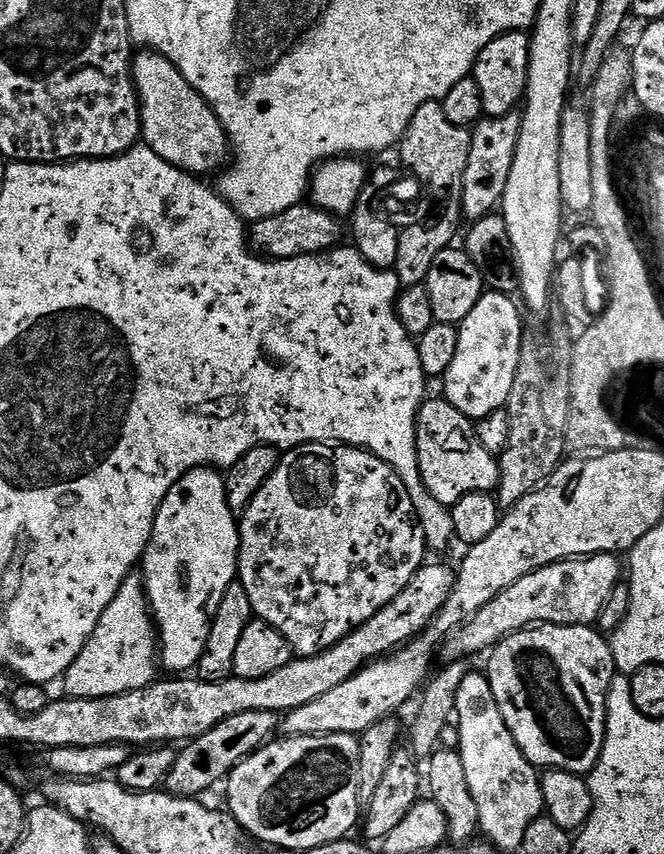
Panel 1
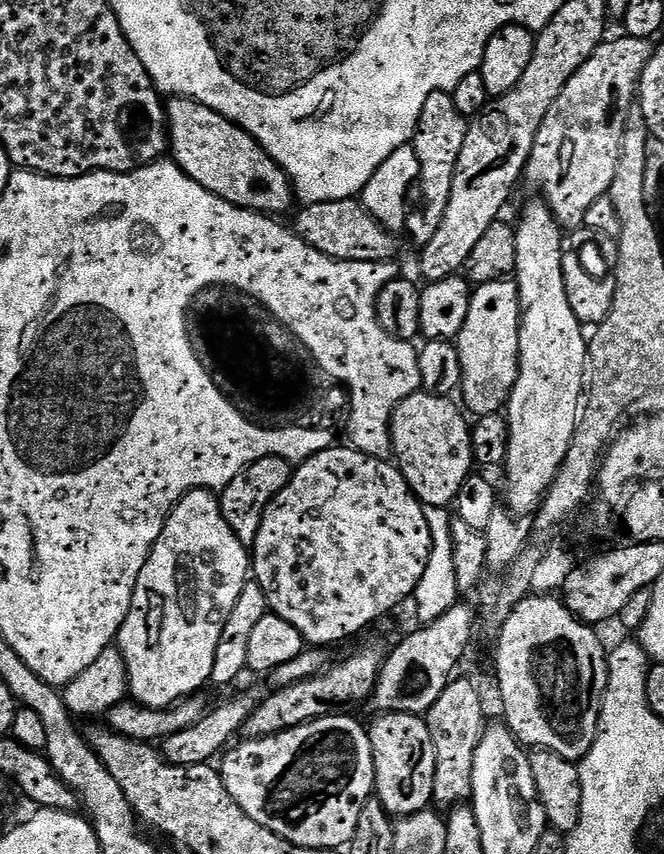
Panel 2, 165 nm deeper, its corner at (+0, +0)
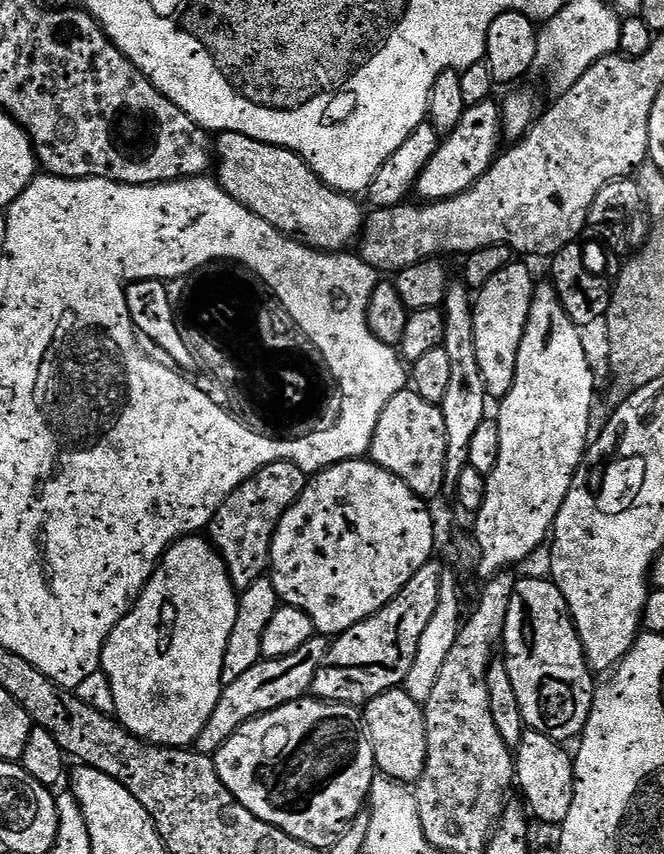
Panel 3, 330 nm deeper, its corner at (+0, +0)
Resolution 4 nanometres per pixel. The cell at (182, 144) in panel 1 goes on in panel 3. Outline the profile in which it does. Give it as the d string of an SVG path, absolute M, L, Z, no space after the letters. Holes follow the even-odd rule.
M222 132L214 140L214 173L220 188L246 210L258 214L278 231L315 248L317 252L340 254L362 231L363 213L351 195L336 192L312 172L296 152L279 148L237 132Z

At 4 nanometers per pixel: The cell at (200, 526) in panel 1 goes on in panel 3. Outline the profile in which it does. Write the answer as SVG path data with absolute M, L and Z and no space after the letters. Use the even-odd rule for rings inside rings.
M200 534L180 537L161 556L132 611L116 623L100 655L100 667L114 694L114 716L120 725L146 744L191 749L220 701L226 642L230 642L237 614L237 589L230 582L224 557L212 547L211 539Z

